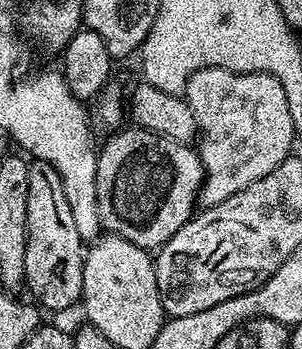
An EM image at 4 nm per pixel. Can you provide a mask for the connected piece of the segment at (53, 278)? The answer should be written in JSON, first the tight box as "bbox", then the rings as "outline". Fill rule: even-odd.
{"bbox":[24,161,86,312],"outline":[[[32,161],[28,164],[28,172],[30,193],[26,197],[28,240],[24,281],[27,290],[32,290],[31,298],[45,312],[64,311],[75,303],[77,306],[84,293],[86,243],[80,238],[78,225],[74,225],[74,216],[70,214],[70,204],[66,201],[66,189],[62,189],[62,177],[58,177],[54,165]]]}

